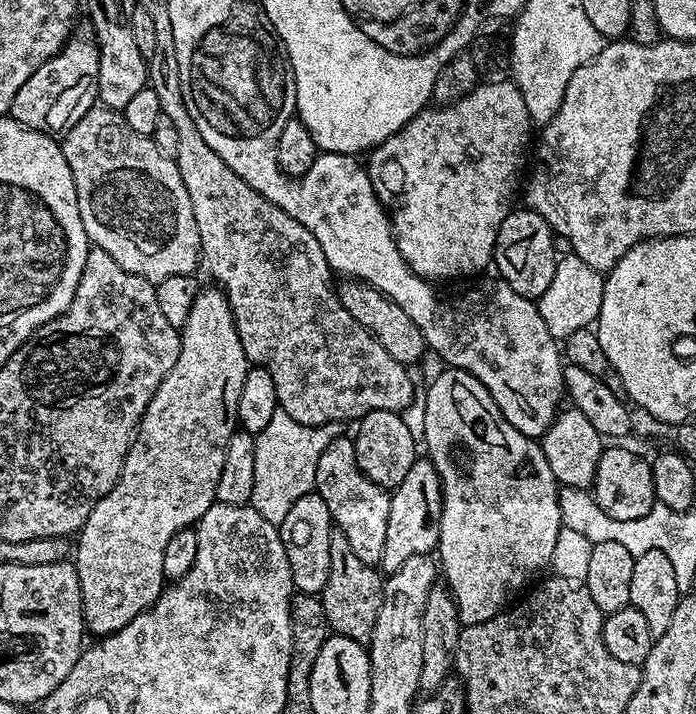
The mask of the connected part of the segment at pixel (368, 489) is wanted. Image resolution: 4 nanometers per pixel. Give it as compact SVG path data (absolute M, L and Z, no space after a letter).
M347 435L340 436L329 443L329 448L321 451L317 459L317 476L314 490L326 502L326 510L330 510L333 525L350 542L350 550L362 558L362 562L373 566L379 565L382 558L382 550L386 546L386 522L390 518L391 495L385 489L379 488L374 482L370 482L362 474L356 457L356 445Z

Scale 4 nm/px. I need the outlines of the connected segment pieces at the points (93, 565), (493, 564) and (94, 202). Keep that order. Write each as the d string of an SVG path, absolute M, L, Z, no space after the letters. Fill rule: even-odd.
M205 287L194 298L194 306L190 306L190 318L186 318L180 332L178 362L174 362L150 398L132 445L124 455L118 482L94 506L78 533L80 541L76 548L74 544L74 563L82 594L84 626L96 638L111 636L122 630L135 616L147 612L156 603L166 587L162 568L166 544L179 531L192 528L204 517L206 510L217 503L218 478L222 474L228 439L238 424L239 398L250 362L242 350L227 296L219 287L211 287ZM116 520L132 520L136 526L136 536L132 538L134 544L122 542L120 524L116 524Z
M451 366L443 369L445 372L433 382L428 388L428 397L423 397L425 408L425 436L422 441L423 447L428 447L426 452L427 459L432 461L437 474L440 475L440 486L444 493L444 509L440 512L440 542L438 553L440 552L440 564L442 576L445 576L447 587L450 589L452 599L455 600L457 610L460 614L461 625L481 624L490 618L494 618L507 605L507 600L531 578L535 572L540 572L543 568L547 569L552 562L554 554L554 542L558 542L558 534L562 527L559 514L559 494L558 485L554 474L550 470L550 462L546 462L546 454L543 447L533 437L523 436L498 410L494 398L478 382L478 378L471 376L469 372L462 371L461 368Z
M94 106L70 131L63 133L62 147L66 166L70 166L74 178L82 226L95 247L106 250L122 270L138 274L144 280L159 282L174 278L174 274L191 276L197 271L196 263L201 263L202 253L190 194L186 194L175 159L162 154L151 136L134 134L117 109Z

